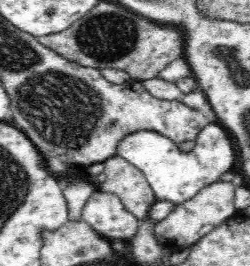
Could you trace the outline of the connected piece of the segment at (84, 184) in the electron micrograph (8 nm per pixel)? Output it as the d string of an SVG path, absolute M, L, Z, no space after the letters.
M73 166L63 173L60 176L60 183L69 203L69 219L81 219L81 209L87 198L96 191L98 183L82 166Z

